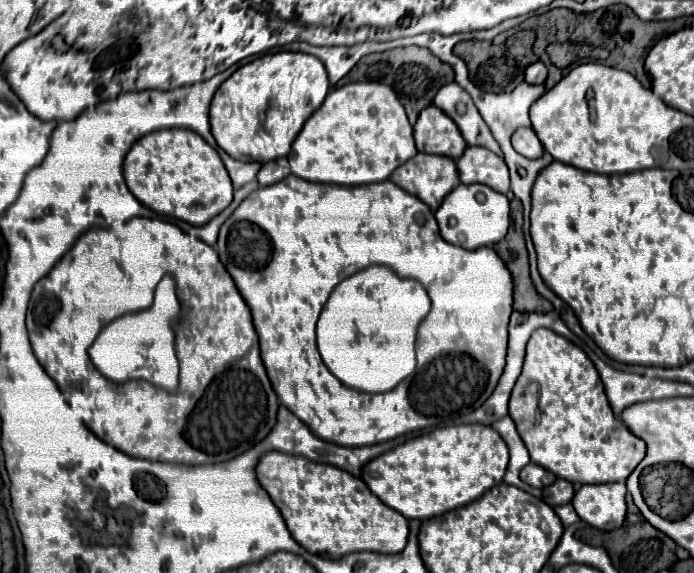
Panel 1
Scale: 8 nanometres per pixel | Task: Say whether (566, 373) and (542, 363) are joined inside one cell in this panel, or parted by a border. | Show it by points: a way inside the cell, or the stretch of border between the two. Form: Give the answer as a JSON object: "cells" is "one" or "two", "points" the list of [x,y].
{"cells":"one","points":[[554,380]]}

